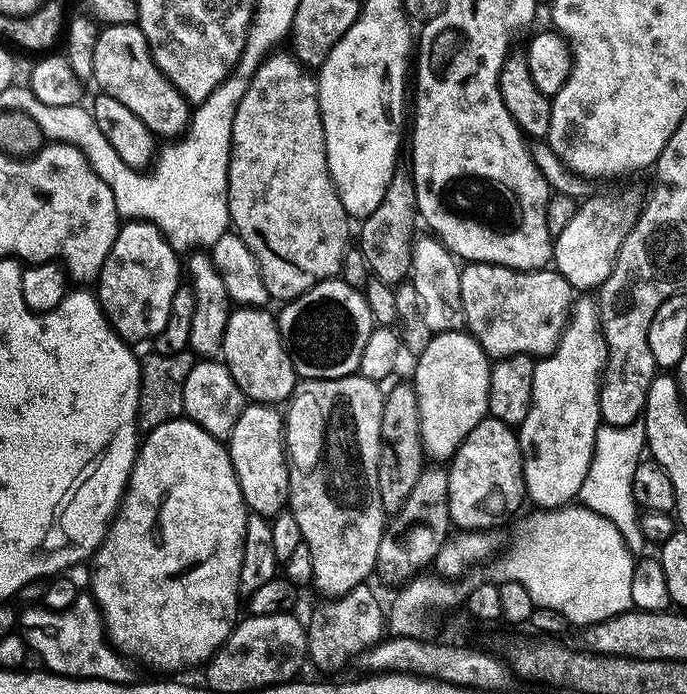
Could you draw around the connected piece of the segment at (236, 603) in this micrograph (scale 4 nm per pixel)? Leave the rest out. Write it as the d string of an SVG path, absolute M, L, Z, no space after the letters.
M179 418L162 422L141 439L136 461L128 479L128 489L124 492L124 499L120 501L116 517L113 518L107 534L104 535L104 540L90 561L93 588L91 591L96 597L96 605L100 608L100 614L104 617L104 626L109 641L121 656L131 658L136 662L139 660L201 660L201 662L207 662L212 659L212 655L230 638L242 612L240 571L242 570L246 522L249 515L227 447L210 434L206 434L206 430L202 430L202 426L198 426L193 420Z

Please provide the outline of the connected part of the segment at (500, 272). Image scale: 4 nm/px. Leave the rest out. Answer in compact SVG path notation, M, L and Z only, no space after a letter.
M465 263L460 269L460 297L462 298L462 310L464 311L464 323L467 331L482 346L482 350L489 358L499 358L502 356L513 356L514 354L526 354L533 358L543 358L552 353L558 346L560 335L564 333L564 325L566 323L566 304L564 308L564 292L566 293L566 285L562 274L553 270L551 267L538 268L535 272L523 272L517 268L507 268L506 266L498 266L497 264L474 264Z

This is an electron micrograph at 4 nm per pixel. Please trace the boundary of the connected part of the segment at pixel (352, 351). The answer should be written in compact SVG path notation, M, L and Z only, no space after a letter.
M333 278L318 282L278 312L282 342L300 380L333 380L359 373L363 350L374 336L374 321L369 297L346 281Z

